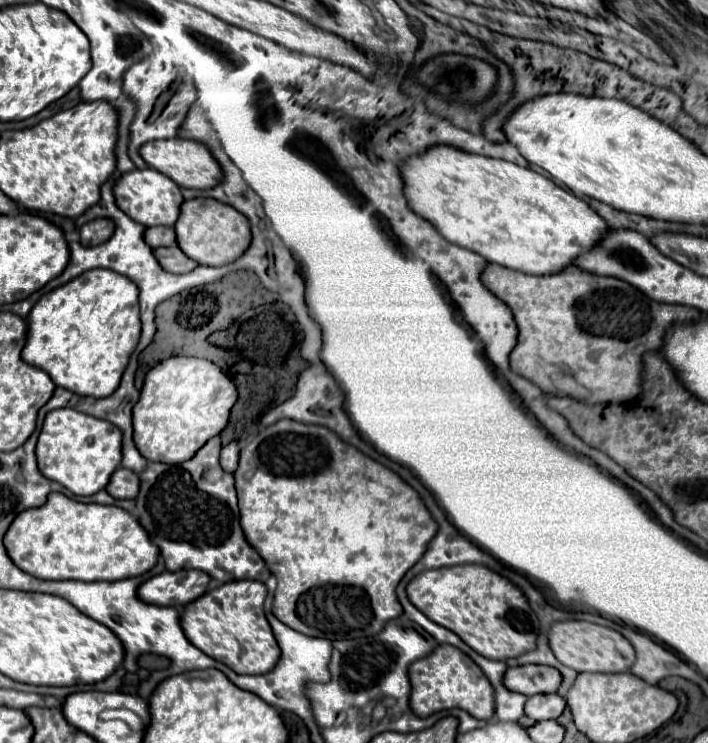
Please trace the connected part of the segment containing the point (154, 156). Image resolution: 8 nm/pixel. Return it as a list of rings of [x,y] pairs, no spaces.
[[[164,139],[164,141],[150,141],[146,145],[142,145],[140,149],[142,159],[158,169],[160,173],[168,175],[170,179],[174,179],[180,187],[188,187],[188,189],[208,189],[214,187],[218,181],[222,181],[222,169],[218,165],[218,161],[212,157],[212,153],[196,141],[190,139]]]

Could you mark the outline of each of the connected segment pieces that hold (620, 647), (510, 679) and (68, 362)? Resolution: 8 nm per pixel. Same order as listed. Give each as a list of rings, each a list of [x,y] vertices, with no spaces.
[[[588,621],[554,623],[552,629],[550,629],[550,647],[552,647],[552,651],[554,651],[554,655],[560,663],[576,669],[578,673],[580,671],[624,673],[636,661],[634,647],[626,641],[626,637],[622,637],[622,633],[618,633],[610,627],[604,627],[604,625],[588,623]]]
[[[548,665],[510,667],[504,675],[504,685],[510,691],[516,691],[522,695],[556,693],[560,683],[562,683],[560,671],[554,667],[548,667]]]
[[[94,269],[42,295],[28,315],[28,339],[22,359],[46,371],[58,387],[66,387],[76,395],[108,397],[120,385],[140,331],[136,283],[116,271]]]

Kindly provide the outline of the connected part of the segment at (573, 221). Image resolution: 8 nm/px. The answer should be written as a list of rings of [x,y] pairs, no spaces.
[[[438,145],[438,147],[430,147],[426,151],[422,151],[420,155],[408,159],[404,163],[404,169],[402,169],[402,177],[404,177],[404,183],[406,183],[406,199],[410,203],[410,207],[424,219],[432,221],[432,225],[450,241],[450,243],[456,243],[460,247],[466,247],[478,255],[482,255],[484,259],[488,259],[490,263],[498,263],[502,267],[508,267],[508,269],[514,269],[514,271],[522,271],[522,273],[528,273],[528,275],[554,275],[554,273],[560,273],[562,269],[566,269],[568,265],[572,265],[580,255],[588,253],[590,249],[594,249],[594,245],[598,245],[598,241],[602,241],[602,237],[608,233],[608,223],[586,203],[582,201],[580,197],[576,197],[574,193],[558,187],[554,181],[550,181],[548,177],[544,175],[538,175],[536,171],[532,169],[526,169],[526,167],[520,167],[520,165],[514,165],[510,161],[502,161],[502,159],[490,159],[490,157],[482,157],[482,155],[470,155],[470,153],[462,153],[460,149],[454,149],[454,147],[446,147],[446,145]]]

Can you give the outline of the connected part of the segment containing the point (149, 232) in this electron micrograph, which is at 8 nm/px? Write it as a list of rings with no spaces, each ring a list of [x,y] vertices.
[[[148,227],[148,229],[146,229],[146,243],[148,243],[152,249],[174,245],[174,243],[176,243],[174,227]]]

